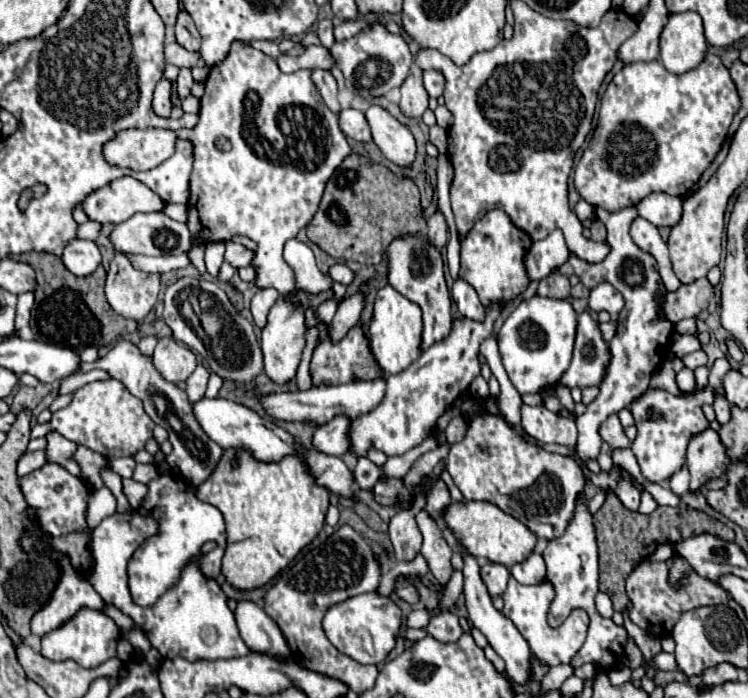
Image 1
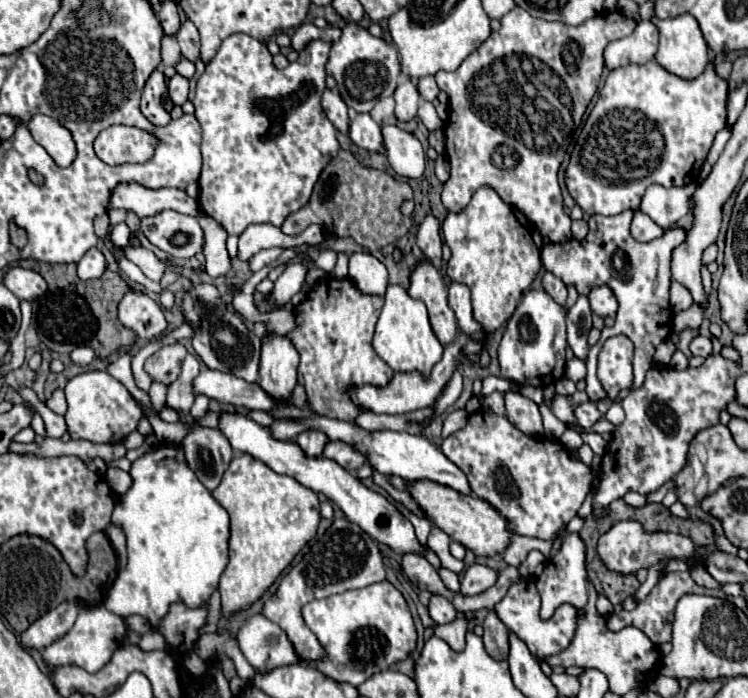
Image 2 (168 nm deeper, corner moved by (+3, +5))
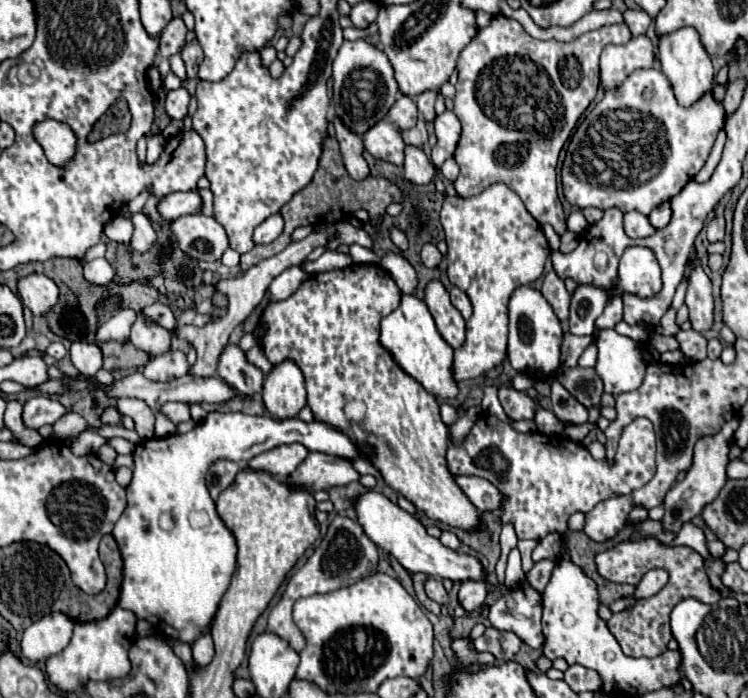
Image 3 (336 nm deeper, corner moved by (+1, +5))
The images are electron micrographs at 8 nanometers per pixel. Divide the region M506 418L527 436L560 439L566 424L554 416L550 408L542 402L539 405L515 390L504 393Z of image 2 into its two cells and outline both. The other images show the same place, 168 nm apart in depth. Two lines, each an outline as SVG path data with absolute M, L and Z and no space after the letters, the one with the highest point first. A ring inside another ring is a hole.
M515 390L504 393L506 418L527 436L543 437L543 421L538 405Z
M545 402L539 404L538 408L543 421L543 437L552 438L555 440L560 439L565 430L567 430L568 428L566 427L566 424L564 424L554 416Z

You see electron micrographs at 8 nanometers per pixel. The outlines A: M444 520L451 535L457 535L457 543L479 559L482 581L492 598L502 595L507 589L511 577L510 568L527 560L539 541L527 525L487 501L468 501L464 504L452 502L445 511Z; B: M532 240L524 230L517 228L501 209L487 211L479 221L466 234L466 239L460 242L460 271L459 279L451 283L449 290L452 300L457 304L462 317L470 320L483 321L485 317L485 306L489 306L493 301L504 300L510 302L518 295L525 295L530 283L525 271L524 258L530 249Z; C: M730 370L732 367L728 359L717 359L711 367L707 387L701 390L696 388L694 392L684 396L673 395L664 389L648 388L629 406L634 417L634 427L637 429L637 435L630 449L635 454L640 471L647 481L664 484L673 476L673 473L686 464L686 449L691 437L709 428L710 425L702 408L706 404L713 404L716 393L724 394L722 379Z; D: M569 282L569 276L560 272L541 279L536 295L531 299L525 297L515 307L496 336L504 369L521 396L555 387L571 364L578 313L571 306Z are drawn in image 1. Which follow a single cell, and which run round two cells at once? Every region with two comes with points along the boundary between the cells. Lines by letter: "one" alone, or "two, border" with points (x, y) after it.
A: two, border (479, 560), (486, 559), (500, 562), (509, 568)
B: two, border (459, 279), (465, 280), (472, 287), (484, 306)
C: one
D: two, border (536, 295), (553, 298), (569, 299)

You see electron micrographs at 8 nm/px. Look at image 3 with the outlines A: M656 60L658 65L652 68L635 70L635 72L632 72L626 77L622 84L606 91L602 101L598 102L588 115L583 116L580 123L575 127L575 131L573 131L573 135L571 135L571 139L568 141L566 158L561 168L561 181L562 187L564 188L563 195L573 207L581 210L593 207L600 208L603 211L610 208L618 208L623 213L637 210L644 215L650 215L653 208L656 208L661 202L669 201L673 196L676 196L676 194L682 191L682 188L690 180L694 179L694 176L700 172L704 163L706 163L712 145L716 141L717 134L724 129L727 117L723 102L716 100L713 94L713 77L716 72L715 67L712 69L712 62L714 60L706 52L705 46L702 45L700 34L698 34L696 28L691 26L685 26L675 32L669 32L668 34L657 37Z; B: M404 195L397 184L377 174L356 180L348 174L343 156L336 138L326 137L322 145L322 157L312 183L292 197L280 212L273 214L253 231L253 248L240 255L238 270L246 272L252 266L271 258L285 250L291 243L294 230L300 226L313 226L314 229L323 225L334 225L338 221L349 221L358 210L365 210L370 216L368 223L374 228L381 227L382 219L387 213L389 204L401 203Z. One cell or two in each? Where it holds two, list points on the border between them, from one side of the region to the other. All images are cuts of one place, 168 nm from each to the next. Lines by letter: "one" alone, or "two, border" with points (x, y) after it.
A: two, border (659, 65), (671, 84), (675, 98), (684, 105), (690, 104), (706, 91), (712, 91)
B: two, border (279, 212), (283, 220), (283, 227), (279, 234), (270, 243), (253, 245)

